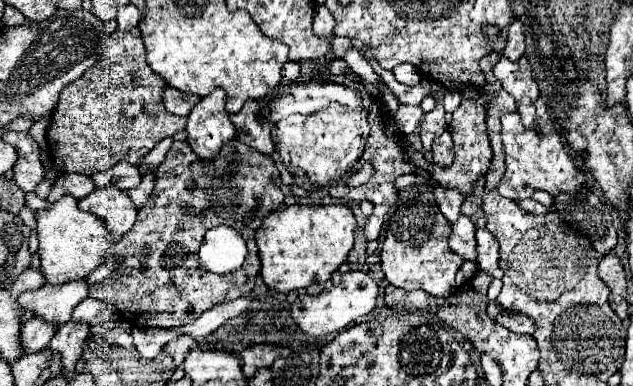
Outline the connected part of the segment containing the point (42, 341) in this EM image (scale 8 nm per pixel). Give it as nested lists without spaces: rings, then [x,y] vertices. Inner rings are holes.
[[[38,316],[30,318],[22,326],[22,346],[24,346],[24,350],[30,354],[30,352],[40,352],[40,350],[48,348],[54,332],[56,332],[54,324],[46,322]]]

